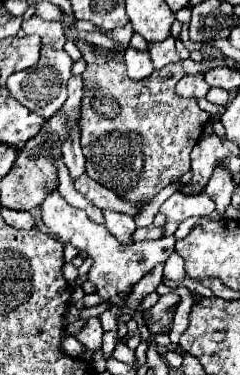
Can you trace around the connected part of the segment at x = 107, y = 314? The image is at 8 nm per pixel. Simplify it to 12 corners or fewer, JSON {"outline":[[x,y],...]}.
{"outline":[[112,306],[99,315],[103,330],[117,329],[123,308]]}

